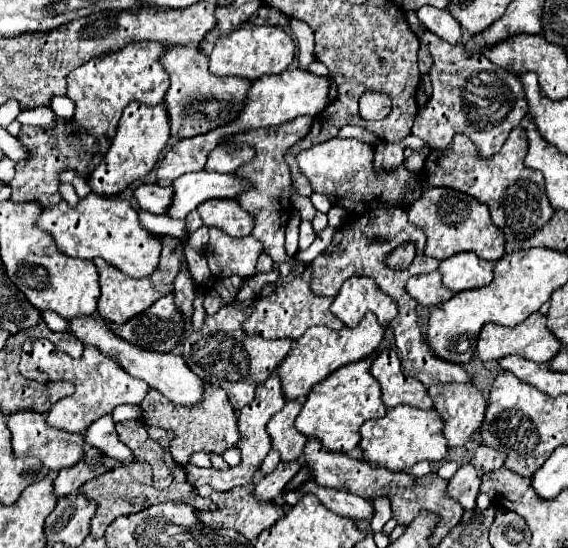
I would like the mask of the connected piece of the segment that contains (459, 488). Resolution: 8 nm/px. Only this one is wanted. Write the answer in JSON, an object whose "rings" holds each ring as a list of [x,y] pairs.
{"rings":[[[471,463],[461,465],[449,481],[447,495],[453,497],[455,501],[459,501],[465,511],[473,511],[475,499],[479,493],[479,485],[481,485],[481,477],[483,477],[483,469],[471,465]]]}

